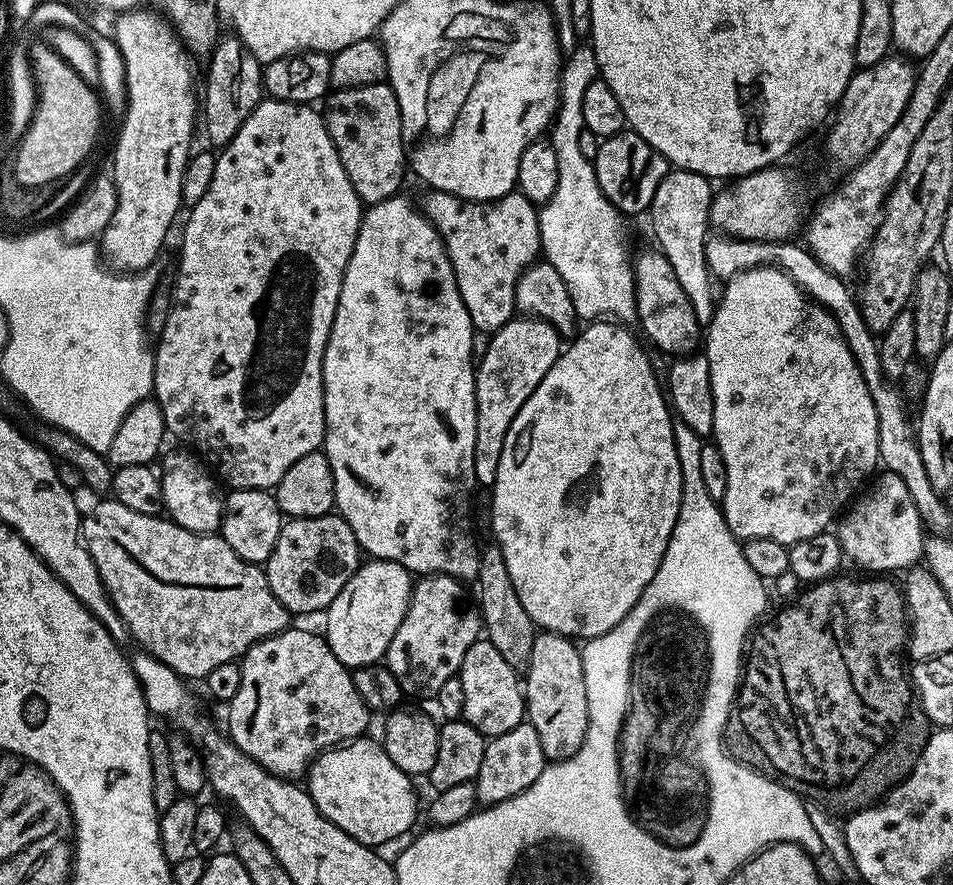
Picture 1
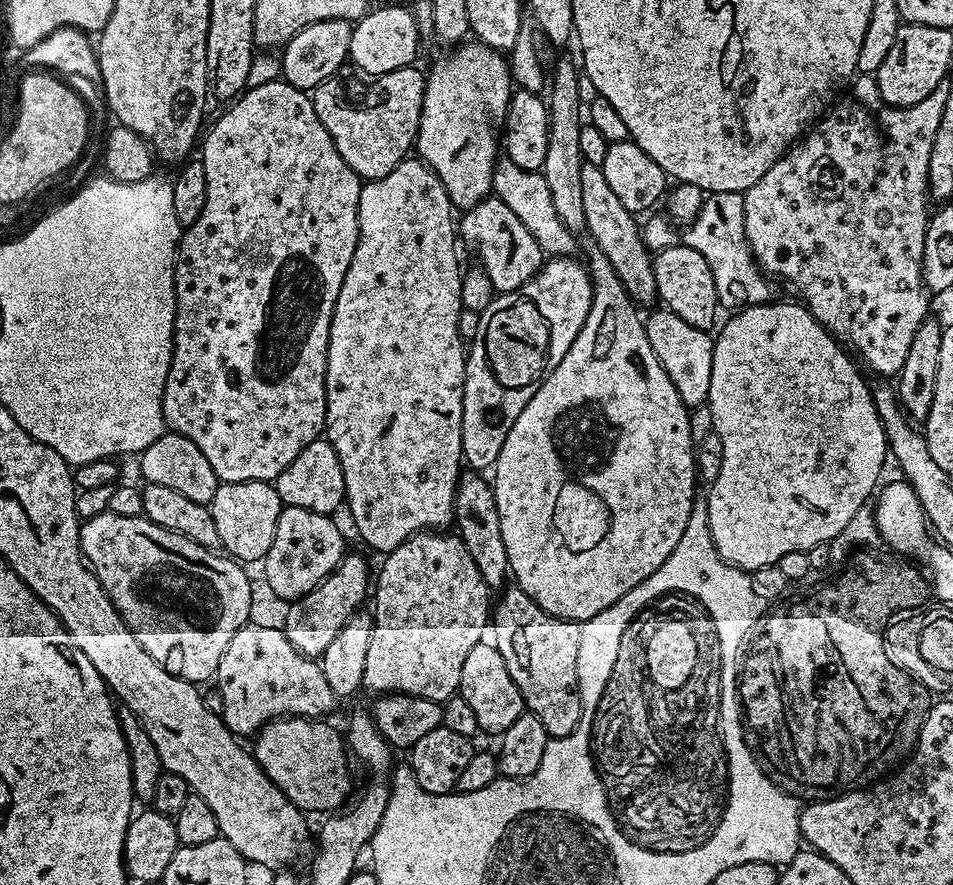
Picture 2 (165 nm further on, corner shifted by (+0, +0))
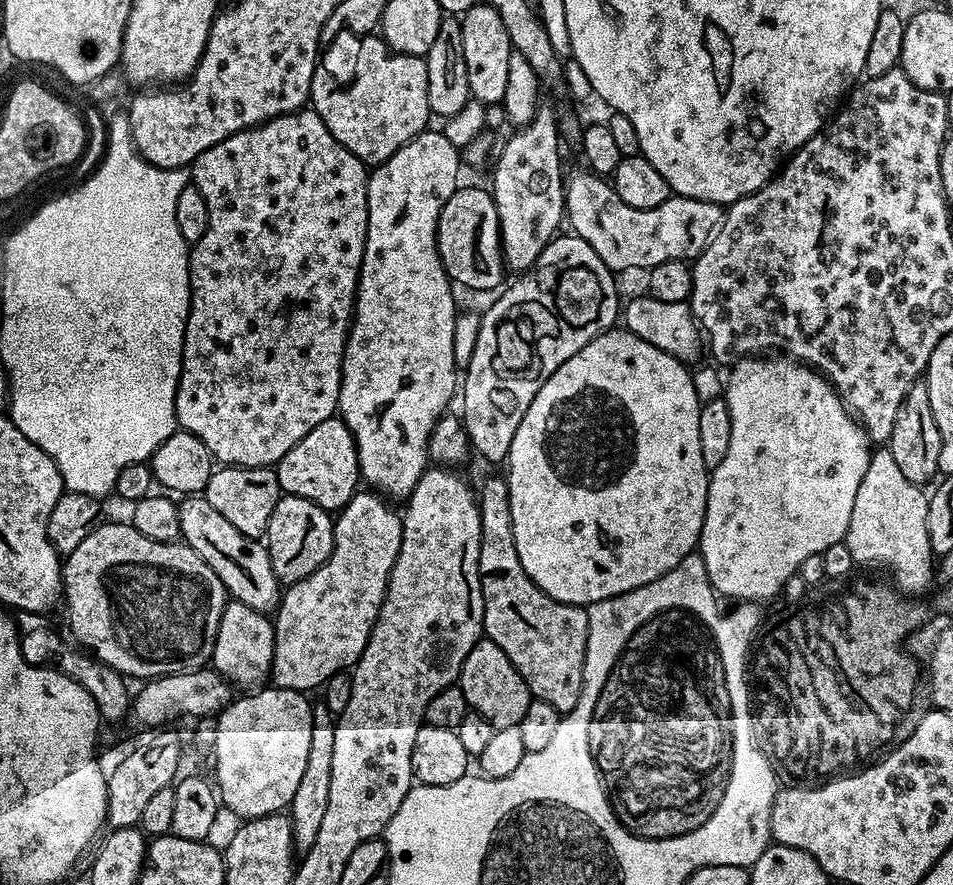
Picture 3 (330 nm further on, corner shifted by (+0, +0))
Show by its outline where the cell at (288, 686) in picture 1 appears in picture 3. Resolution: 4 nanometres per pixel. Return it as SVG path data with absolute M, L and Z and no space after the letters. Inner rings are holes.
M229 599L222 610L222 622L218 622L211 667L237 689L255 689L269 679L274 658L275 637L276 629L273 621L265 613L237 600Z

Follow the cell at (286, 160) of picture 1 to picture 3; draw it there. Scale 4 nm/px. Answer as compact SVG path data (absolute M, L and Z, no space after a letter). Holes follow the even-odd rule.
M311 110L291 112L285 116L275 116L273 120L268 120L264 124L257 124L255 128L242 130L238 134L234 134L214 146L210 146L210 150L206 150L200 157L192 161L190 165L190 180L191 183L196 185L198 190L202 190L202 198L206 198L206 210L210 210L210 226L206 226L206 234L202 234L199 242L191 245L188 258L192 301L188 307L188 321L184 331L184 357L180 367L180 381L176 387L176 422L183 431L194 434L194 438L202 441L206 446L206 450L210 450L213 461L217 465L234 468L272 468L279 464L280 459L286 454L290 454L290 450L294 450L294 446L298 446L298 442L302 442L302 438L306 438L306 434L310 434L310 430L314 430L314 426L331 420L337 415L340 403L340 367L344 361L344 347L348 341L348 328L352 325L352 309L356 306L356 283L360 277L362 254L366 246L369 175L370 172L366 165L357 156L350 154L350 150L346 150L346 146L342 146L337 142L334 134L330 134L330 130L326 130L326 122L322 122L322 118L318 118L318 114Z

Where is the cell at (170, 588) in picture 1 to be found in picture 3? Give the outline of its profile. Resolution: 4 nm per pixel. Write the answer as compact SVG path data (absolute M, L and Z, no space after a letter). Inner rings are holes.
M100 523L99 526L79 543L78 548L66 556L62 564L62 608L68 611L68 628L72 631L71 639L81 649L87 650L106 666L113 667L125 678L132 676L144 676L143 678L155 678L157 676L172 676L175 672L196 672L205 667L212 659L214 642L218 634L218 622L222 622L222 610L226 603L224 583L194 554L189 544L183 542L154 542L154 538L146 538L146 534L138 534L131 523L110 524Z

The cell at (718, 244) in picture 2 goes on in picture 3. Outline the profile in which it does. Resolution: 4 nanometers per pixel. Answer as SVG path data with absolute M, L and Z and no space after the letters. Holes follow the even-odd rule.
M579 166L566 176L564 211L566 224L606 262L613 273L621 274L631 268L650 269L662 262L683 260L691 262L699 256L716 231L721 219L721 205L689 196L669 195L662 206L635 208L626 206L603 176Z

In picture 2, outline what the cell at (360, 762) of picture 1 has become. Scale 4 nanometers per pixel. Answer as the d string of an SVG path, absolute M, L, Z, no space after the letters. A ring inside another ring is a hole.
M285 716L268 721L255 737L257 740L254 755L264 773L270 778L270 782L274 782L274 786L278 786L278 790L282 790L282 794L286 794L286 798L294 802L294 806L298 806L308 814L343 809L346 804L344 799L352 792L352 780L348 777L350 753L346 747L345 737L341 729L339 732L334 725L327 724L328 722L324 718Z

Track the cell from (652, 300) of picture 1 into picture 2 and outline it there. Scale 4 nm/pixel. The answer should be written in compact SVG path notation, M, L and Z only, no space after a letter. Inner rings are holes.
M599 164L582 166L582 207L586 213L587 235L610 258L610 266L624 283L624 289L637 305L643 306L657 299L653 253L644 244L644 233L637 217L614 194L614 189L606 183L606 174ZM637 220L637 224L636 224Z

